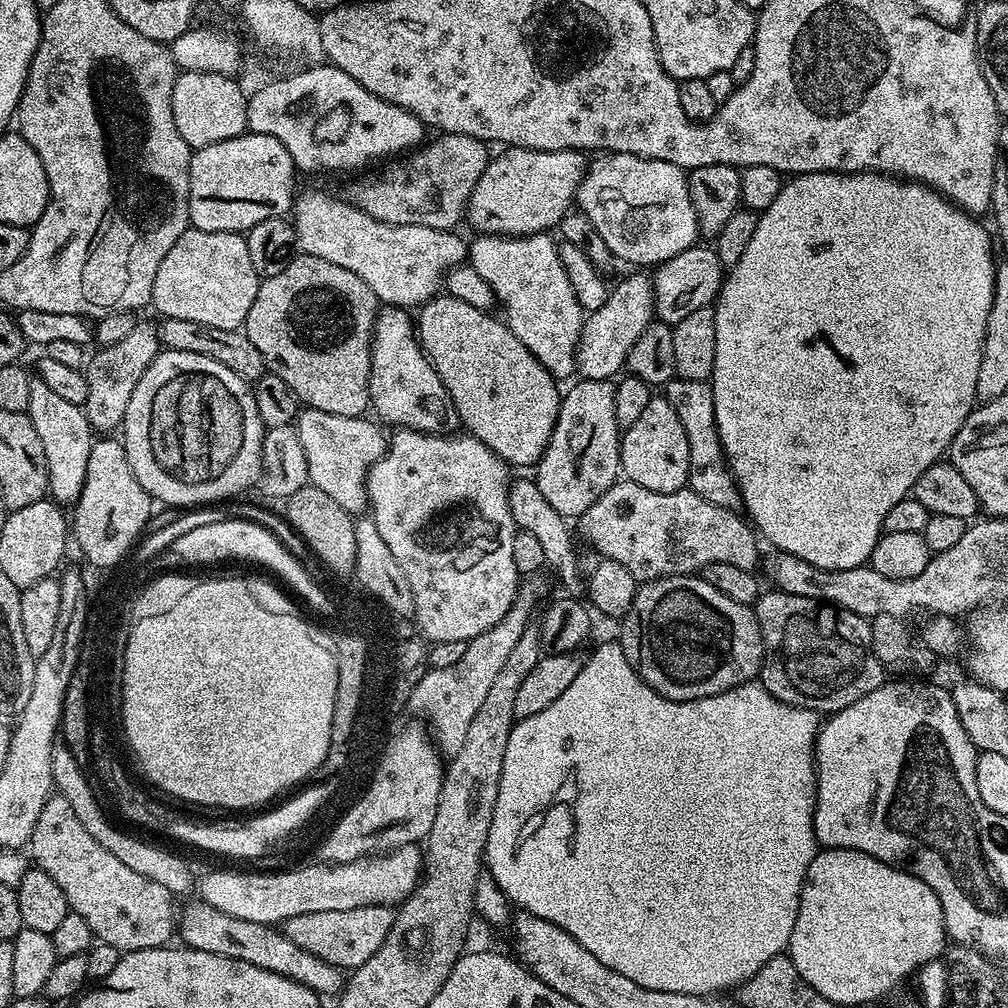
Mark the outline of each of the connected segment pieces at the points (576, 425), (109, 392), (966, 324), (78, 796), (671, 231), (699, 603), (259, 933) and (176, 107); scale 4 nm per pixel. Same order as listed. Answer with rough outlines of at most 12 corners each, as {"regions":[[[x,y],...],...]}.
{"regions":[[[577,379],[534,481],[578,518],[621,475],[612,380]],[[157,325],[91,353],[84,413],[93,429],[123,425],[130,394],[160,351]],[[802,172],[716,309],[755,531],[871,561],[977,407],[997,261]],[[71,748],[52,749],[55,791],[94,842],[177,898],[191,888],[182,857],[119,832]],[[589,163],[575,203],[617,261],[655,266],[700,236],[685,169]],[[703,575],[641,583],[618,642],[671,700],[755,681],[755,611]],[[199,898],[178,916],[187,947],[250,962],[335,997],[341,969],[279,927]],[[181,71],[174,126],[189,148],[248,131],[248,96],[214,72]]]}

